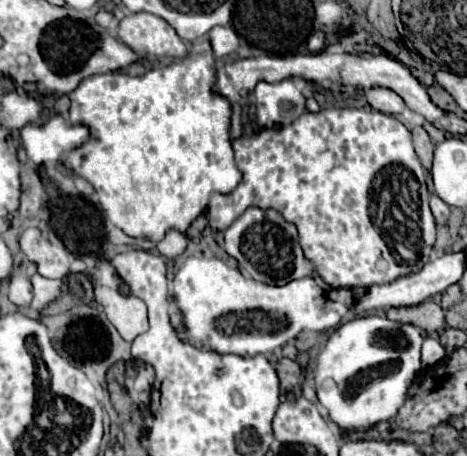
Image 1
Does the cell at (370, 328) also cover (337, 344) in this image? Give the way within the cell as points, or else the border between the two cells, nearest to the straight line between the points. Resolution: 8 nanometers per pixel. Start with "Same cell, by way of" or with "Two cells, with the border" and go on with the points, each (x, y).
Same cell, by way of (353, 335)

